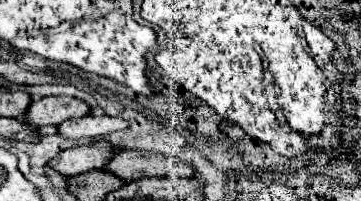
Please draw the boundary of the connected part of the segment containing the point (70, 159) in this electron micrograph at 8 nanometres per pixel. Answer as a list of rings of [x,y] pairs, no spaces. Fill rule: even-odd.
[[[100,140],[94,144],[74,146],[70,150],[60,152],[56,158],[50,160],[50,166],[64,176],[76,176],[94,168],[104,168],[112,160],[114,152],[116,148],[110,142]]]

